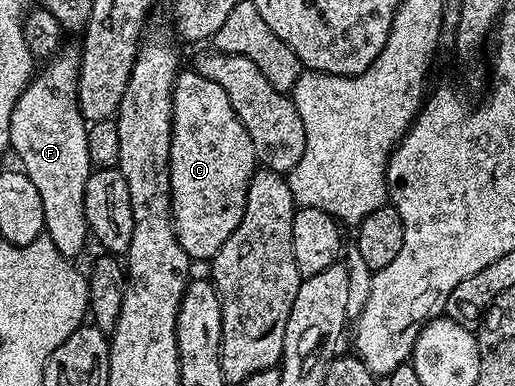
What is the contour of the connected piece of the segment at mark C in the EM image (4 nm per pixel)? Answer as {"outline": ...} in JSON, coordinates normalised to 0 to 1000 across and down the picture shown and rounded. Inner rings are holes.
{"outline":[[[379,184],[342,192],[342,223],[334,228],[334,378],[330,381],[330,484],[334,487],[334,585],[353,650],[375,679],[417,666],[419,653],[454,609],[454,588],[470,578],[470,547],[478,536],[478,495],[485,464],[497,451],[501,420],[497,383],[478,350],[478,329],[454,298],[439,236],[408,205]]]}

